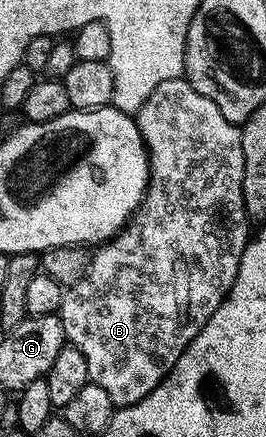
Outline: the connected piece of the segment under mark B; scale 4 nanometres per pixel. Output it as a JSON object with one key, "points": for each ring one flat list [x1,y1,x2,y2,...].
{"points":[[183,77,161,81,161,85,157,85,157,89,153,89,153,93,149,93,149,97,141,105,137,112,137,122,143,144,147,147,147,165,150,171,147,178,147,191,144,192,139,207,123,228,92,254,87,276,77,285,64,290,63,303,57,312,63,326,64,340,70,346,81,349,81,357,85,357,85,369,89,382,93,385,101,385,101,389,105,389,109,401,116,408,131,407,137,401,141,401,167,376,168,371,181,357,181,353,194,341,197,333,209,321,211,314,222,305,227,290,231,288,237,277,239,259,243,255,243,249,247,246,249,238,249,230,247,231,249,216,243,208,245,153,241,149,242,130,236,124,230,123,221,113,221,109,217,109,217,105,209,101,209,97,197,93,197,89,193,89]]}

